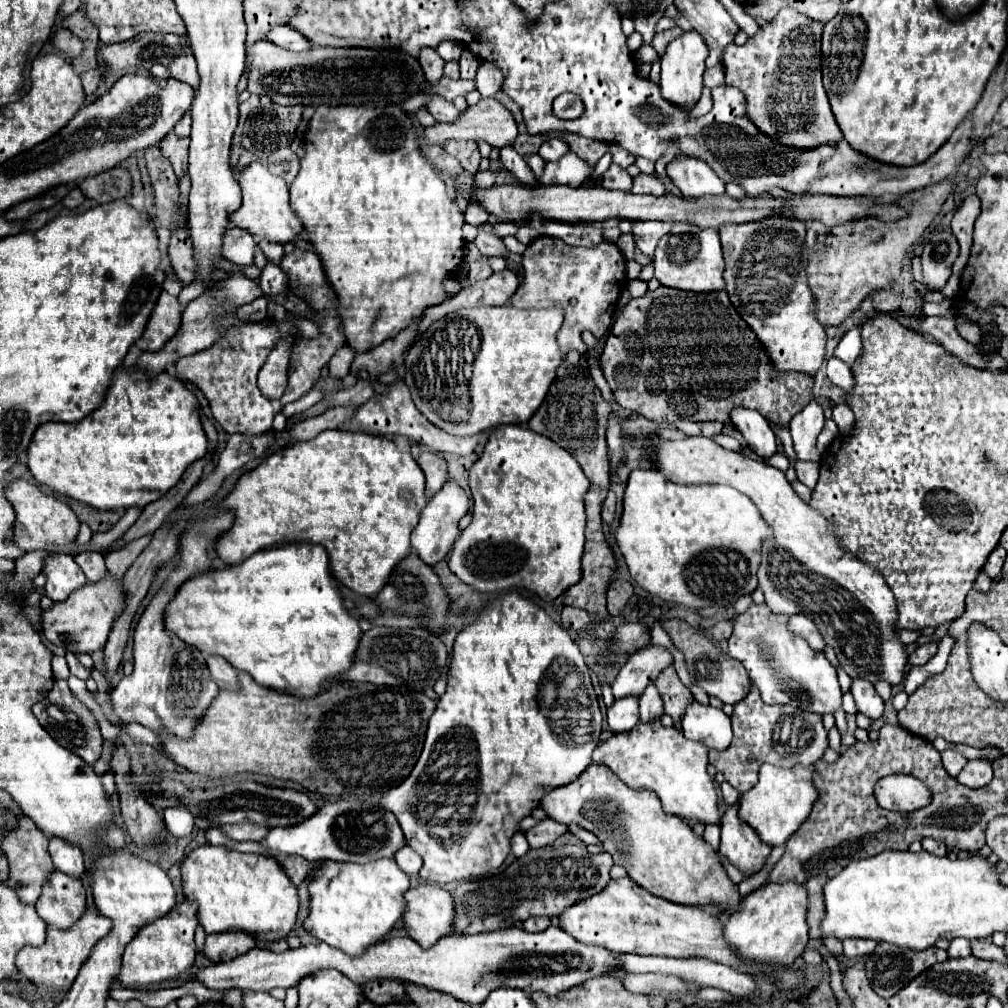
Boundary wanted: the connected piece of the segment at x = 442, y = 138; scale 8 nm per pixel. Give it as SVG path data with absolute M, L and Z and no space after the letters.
M495 97L481 99L477 105L467 107L455 123L435 123L433 127L425 129L425 137L429 139L429 143L437 145L443 145L447 139L471 139L471 141L487 141L493 147L505 147L509 143L515 143L517 135L519 129L513 113Z

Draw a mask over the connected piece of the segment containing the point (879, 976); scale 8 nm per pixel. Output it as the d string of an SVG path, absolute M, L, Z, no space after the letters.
M879 943L877 949L865 959L865 967L875 993L881 997L891 997L923 969L947 959L947 951L939 947L913 953L911 949L903 949L891 943Z

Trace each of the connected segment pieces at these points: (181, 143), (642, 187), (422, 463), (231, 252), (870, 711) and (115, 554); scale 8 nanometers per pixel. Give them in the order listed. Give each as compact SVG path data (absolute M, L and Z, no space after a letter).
M173 133L167 135L161 143L159 143L161 153L171 161L177 179L181 179L183 175L187 175L187 151L189 151L189 139L179 139Z
M641 173L639 177L635 177L631 193L639 193L639 195L655 195L655 197L659 197L659 195L665 193L665 187L663 187L663 183L661 183L659 177Z
M417 443L411 445L411 455L425 473L425 479L427 479L425 495L431 497L447 481L447 461L443 457L439 457L437 453L431 453L431 451L427 451L425 447L421 447Z
M231 227L225 235L221 253L223 253L223 257L227 257L233 263L249 267L255 263L255 247L257 247L257 243L251 233L247 233L245 229L239 229L239 227Z
M863 677L853 679L851 685L851 693L855 697L855 705L857 711L867 715L869 719L879 719L883 715L883 699L879 697L879 693L875 691L873 685L869 685L869 681L863 681Z
M147 533L135 541L131 541L127 547L121 549L113 549L109 553L105 553L105 563L107 569L115 575L115 577L123 577L125 569L133 563L133 559L139 557L139 553L149 545L149 541L153 539L153 533Z

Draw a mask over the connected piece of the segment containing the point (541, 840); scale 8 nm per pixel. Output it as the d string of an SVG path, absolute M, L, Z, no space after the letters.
M543 819L535 827L531 827L529 831L525 831L525 837L527 837L527 841L529 841L531 847L543 847L543 845L553 843L565 831L567 831L565 825L561 825L561 823L553 821L553 819Z

